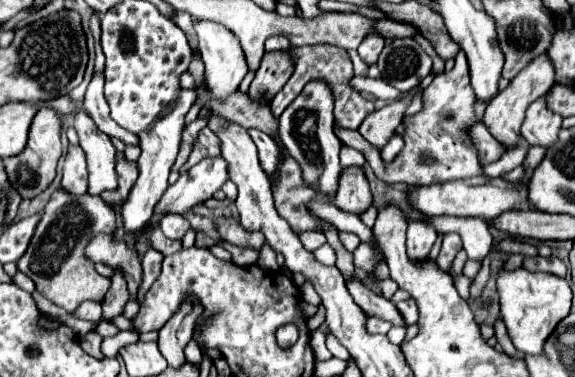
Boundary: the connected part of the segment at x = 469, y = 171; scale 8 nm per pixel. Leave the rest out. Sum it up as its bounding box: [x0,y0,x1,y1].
[335,52,483,186]

